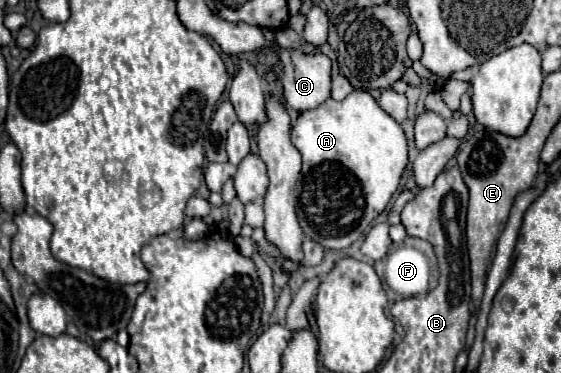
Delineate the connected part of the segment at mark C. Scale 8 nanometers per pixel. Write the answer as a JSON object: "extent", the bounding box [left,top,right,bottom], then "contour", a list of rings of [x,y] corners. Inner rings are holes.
{"extent":[279,49,331,111],"contour":[[[283,49],[279,53],[279,59],[283,63],[281,73],[281,85],[283,85],[283,99],[289,105],[289,109],[295,111],[309,111],[317,109],[321,103],[325,103],[331,97],[331,59],[323,53],[301,53],[301,51],[289,51]]]}

